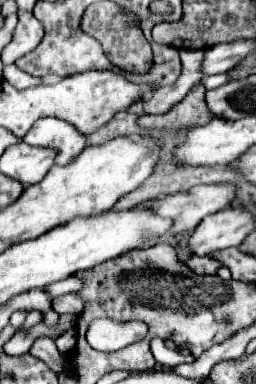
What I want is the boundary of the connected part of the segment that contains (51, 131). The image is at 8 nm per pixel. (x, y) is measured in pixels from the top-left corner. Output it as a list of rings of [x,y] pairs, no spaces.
[[[41,118],[27,132],[25,142],[31,146],[47,146],[59,150],[59,164],[69,164],[85,148],[85,134],[73,128],[73,124],[55,118]]]

